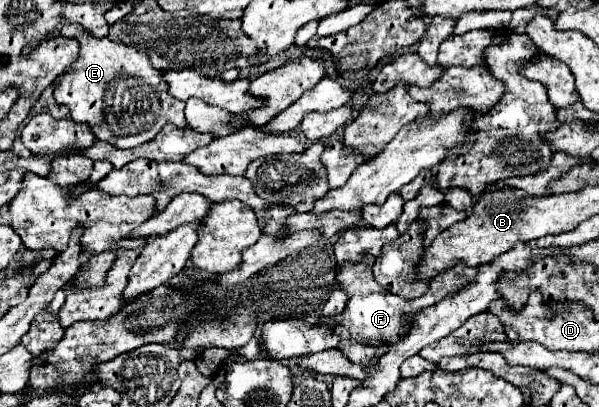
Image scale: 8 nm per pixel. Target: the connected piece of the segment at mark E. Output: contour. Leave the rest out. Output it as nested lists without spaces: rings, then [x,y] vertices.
[[[61,23],[49,37],[67,37],[67,39],[79,41],[79,57],[69,65],[69,69],[55,83],[55,103],[67,105],[71,111],[71,119],[75,123],[87,123],[97,139],[107,141],[117,149],[133,149],[141,143],[151,141],[167,123],[173,123],[177,127],[187,127],[187,121],[183,115],[183,103],[169,97],[161,71],[157,71],[149,63],[149,57],[145,53],[125,43],[109,41],[107,37],[101,37],[101,39],[93,37],[77,23]]]

